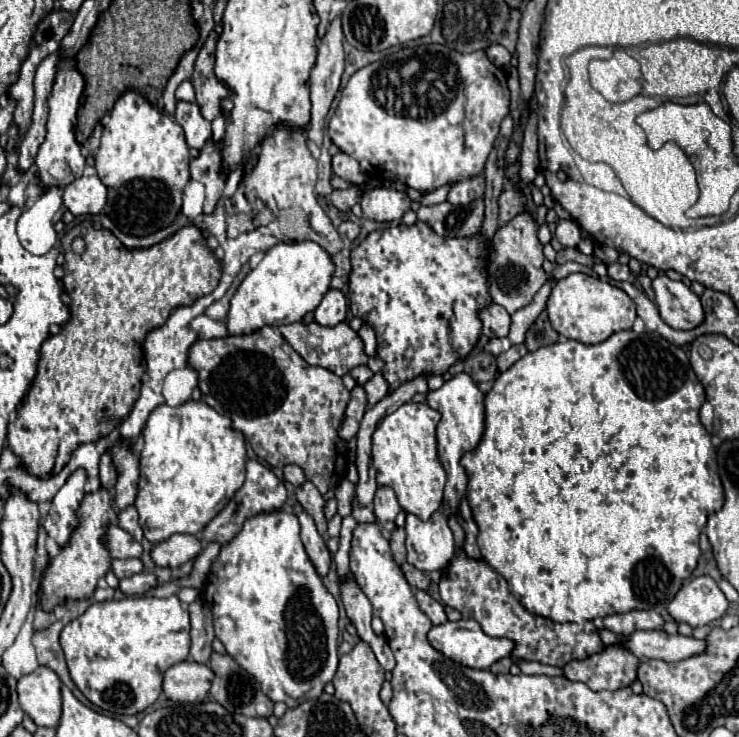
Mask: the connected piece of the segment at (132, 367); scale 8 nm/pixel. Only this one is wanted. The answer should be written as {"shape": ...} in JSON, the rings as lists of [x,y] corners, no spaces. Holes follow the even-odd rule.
{"shape":[[[86,224],[86,228],[72,228],[60,242],[66,256],[62,280],[72,298],[72,316],[56,336],[50,336],[42,344],[34,384],[28,398],[18,408],[12,428],[8,428],[8,446],[22,458],[22,464],[40,478],[62,470],[76,446],[96,442],[116,430],[120,418],[130,414],[136,398],[140,396],[140,378],[146,372],[142,346],[148,330],[162,326],[176,306],[190,306],[196,298],[210,294],[222,276],[222,264],[206,246],[202,230],[194,224],[180,228],[176,234],[150,248],[130,250],[110,230],[94,228],[92,224]],[[74,236],[82,236],[86,240],[86,252],[82,256],[74,254],[70,248]]]}

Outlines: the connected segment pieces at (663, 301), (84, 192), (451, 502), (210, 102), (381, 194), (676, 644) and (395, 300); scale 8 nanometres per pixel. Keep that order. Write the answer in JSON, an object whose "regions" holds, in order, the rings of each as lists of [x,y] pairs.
{"regions":[[[[662,274],[652,280],[652,290],[660,318],[672,328],[690,330],[704,320],[700,298],[684,282],[674,282]]],[[[96,174],[80,176],[64,188],[64,206],[74,214],[100,214],[106,204],[106,186]]],[[[460,372],[446,380],[438,390],[428,390],[426,404],[442,414],[438,422],[438,456],[446,470],[446,488],[444,488],[444,514],[452,514],[456,506],[460,504],[460,498],[466,494],[468,476],[464,466],[460,464],[460,458],[464,452],[470,452],[478,446],[482,434],[484,434],[484,394],[474,384],[474,380]]],[[[212,30],[210,36],[206,38],[196,64],[194,64],[194,74],[192,74],[192,84],[196,90],[196,102],[204,114],[206,120],[214,120],[216,116],[222,114],[220,102],[228,96],[228,88],[218,82],[214,76],[214,50],[216,50],[218,34]]],[[[374,188],[362,194],[360,204],[364,218],[376,222],[392,222],[392,220],[400,220],[412,202],[404,192],[390,188]]],[[[634,630],[624,642],[620,642],[620,646],[640,660],[658,658],[664,662],[678,662],[694,654],[702,654],[706,642],[680,634],[670,636],[664,630]]],[[[416,222],[414,226],[396,226],[396,228],[386,228],[386,230],[376,230],[372,234],[366,236],[364,242],[360,242],[354,250],[352,250],[352,272],[350,272],[350,310],[354,316],[362,318],[366,324],[370,324],[376,332],[378,338],[378,358],[384,360],[384,378],[390,384],[390,392],[394,392],[404,380],[410,380],[418,374],[444,374],[456,360],[462,360],[470,354],[470,350],[474,348],[478,336],[480,336],[480,318],[476,318],[476,310],[482,310],[484,306],[488,306],[488,302],[492,302],[488,298],[488,284],[484,282],[484,258],[486,258],[488,248],[482,242],[482,236],[476,234],[472,238],[440,238],[436,234],[432,234],[432,230],[428,230],[428,226],[424,226],[424,222]]]]}

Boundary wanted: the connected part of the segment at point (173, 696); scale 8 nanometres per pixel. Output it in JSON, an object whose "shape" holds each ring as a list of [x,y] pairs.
{"shape":[[[184,660],[164,672],[162,692],[172,702],[202,702],[210,690],[212,670],[206,664]]]}

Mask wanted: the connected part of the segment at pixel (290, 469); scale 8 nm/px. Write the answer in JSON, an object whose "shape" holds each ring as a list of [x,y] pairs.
{"shape":[[[294,464],[284,466],[284,468],[282,468],[282,472],[284,472],[284,480],[286,480],[286,482],[290,482],[290,484],[294,484],[294,486],[300,486],[300,484],[306,480],[304,472],[302,472],[298,466],[294,466]]]}

